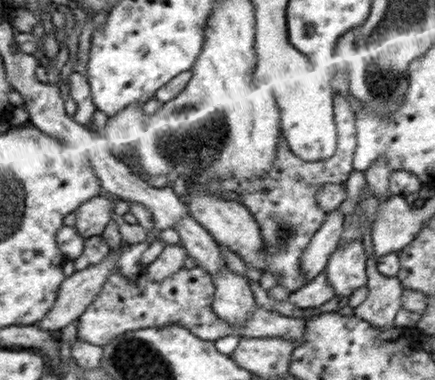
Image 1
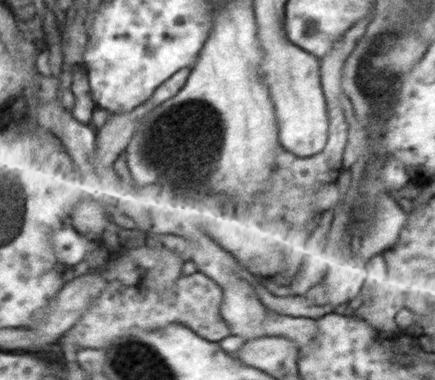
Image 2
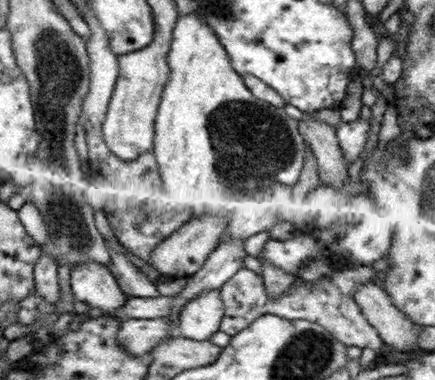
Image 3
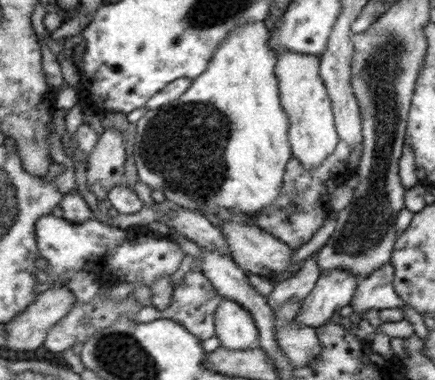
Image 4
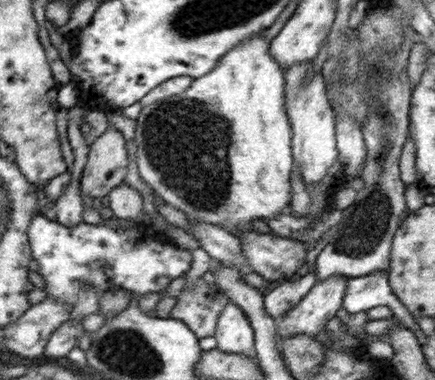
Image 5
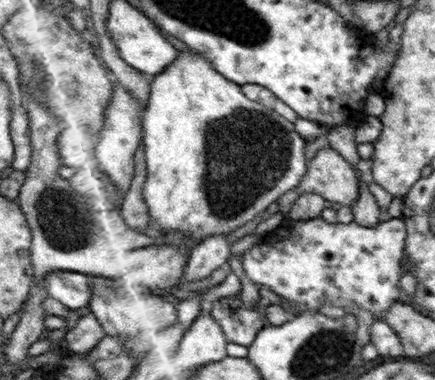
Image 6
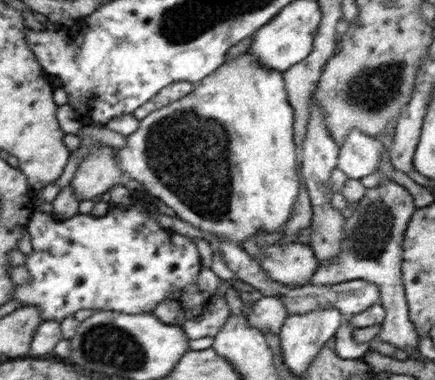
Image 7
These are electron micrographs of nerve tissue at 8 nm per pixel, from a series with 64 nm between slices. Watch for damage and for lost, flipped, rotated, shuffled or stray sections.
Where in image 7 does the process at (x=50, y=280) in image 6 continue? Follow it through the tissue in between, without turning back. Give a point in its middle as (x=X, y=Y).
(x=350, y=298)

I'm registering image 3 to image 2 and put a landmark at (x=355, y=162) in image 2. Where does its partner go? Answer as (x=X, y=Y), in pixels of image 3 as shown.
(x=76, y=167)

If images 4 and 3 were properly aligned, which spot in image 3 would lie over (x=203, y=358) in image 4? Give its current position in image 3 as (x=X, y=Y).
(x=231, y=351)

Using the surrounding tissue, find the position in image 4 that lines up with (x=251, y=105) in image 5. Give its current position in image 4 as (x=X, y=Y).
(x=249, y=98)

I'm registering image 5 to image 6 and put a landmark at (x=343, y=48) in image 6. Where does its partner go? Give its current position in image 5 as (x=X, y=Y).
(x=91, y=42)

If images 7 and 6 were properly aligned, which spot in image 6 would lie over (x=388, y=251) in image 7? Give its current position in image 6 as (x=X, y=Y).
(x=43, y=242)

